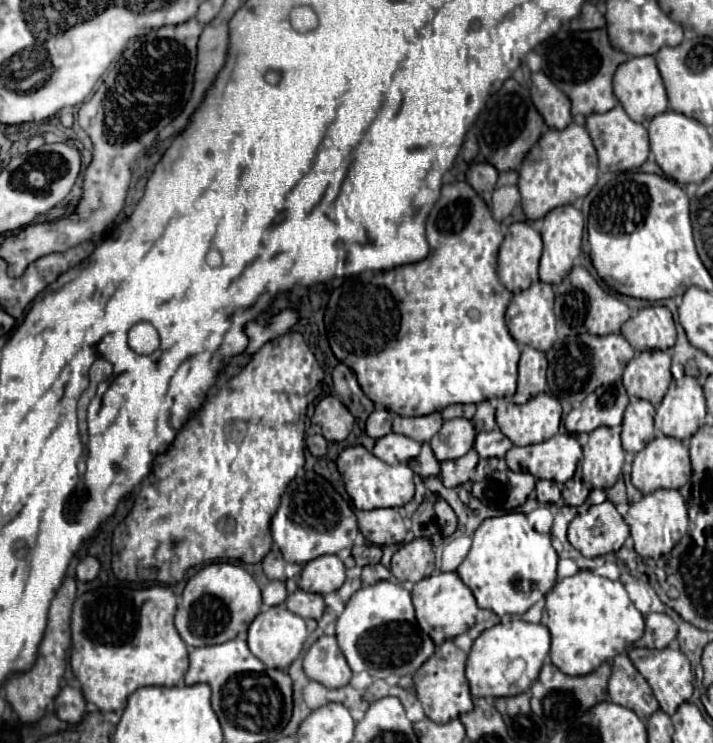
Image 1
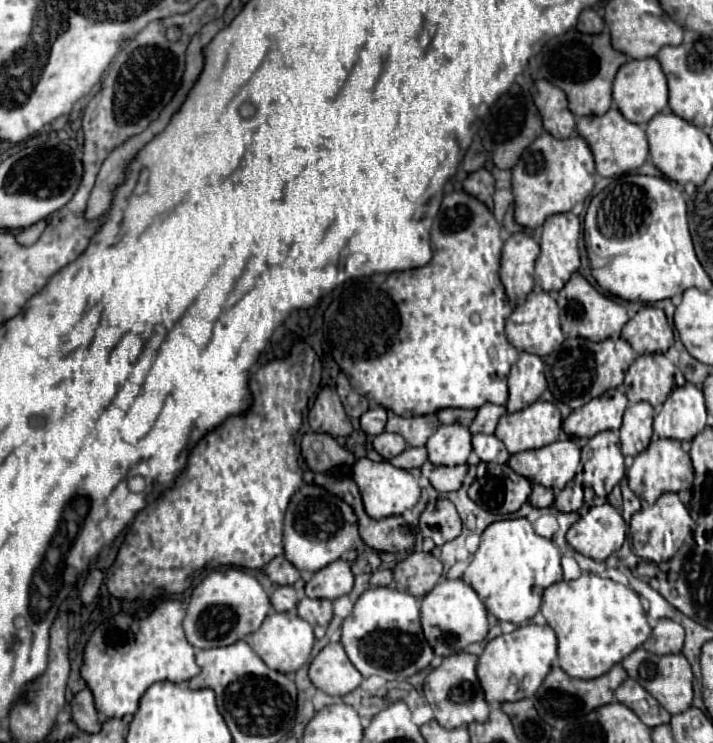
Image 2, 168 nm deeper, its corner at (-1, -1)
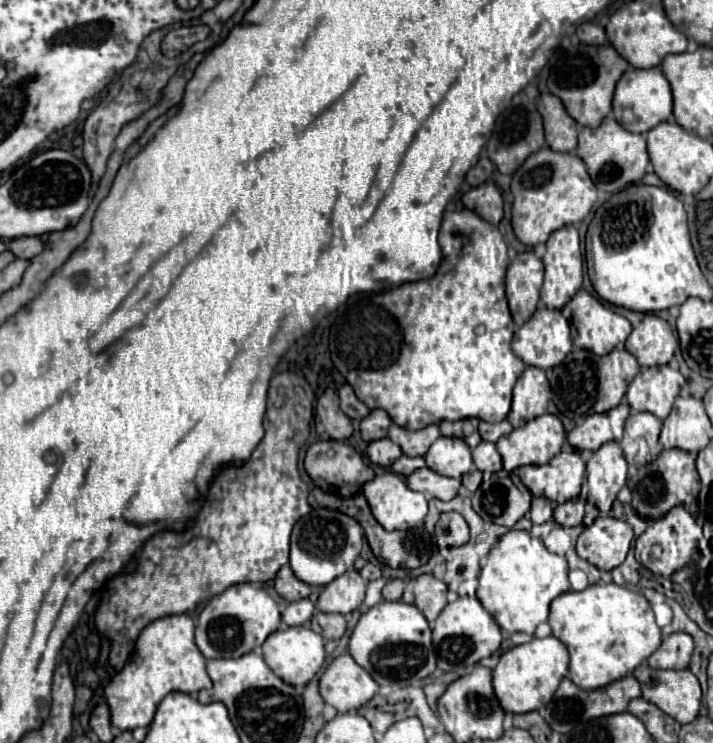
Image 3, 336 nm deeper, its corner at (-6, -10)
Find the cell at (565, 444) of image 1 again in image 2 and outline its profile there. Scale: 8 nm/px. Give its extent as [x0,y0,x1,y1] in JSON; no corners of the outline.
[508,439,580,489]

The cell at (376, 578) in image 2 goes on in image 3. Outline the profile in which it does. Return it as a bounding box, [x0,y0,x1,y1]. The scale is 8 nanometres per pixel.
[383,580,405,600]

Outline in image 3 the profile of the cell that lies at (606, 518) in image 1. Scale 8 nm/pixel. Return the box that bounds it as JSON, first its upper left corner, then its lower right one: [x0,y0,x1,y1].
[577,518,633,570]

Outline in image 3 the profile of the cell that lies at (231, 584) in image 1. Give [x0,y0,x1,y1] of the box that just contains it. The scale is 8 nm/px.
[195,584,281,658]

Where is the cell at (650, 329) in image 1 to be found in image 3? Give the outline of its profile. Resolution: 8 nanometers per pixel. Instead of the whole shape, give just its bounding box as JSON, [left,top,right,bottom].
[625,314,679,366]

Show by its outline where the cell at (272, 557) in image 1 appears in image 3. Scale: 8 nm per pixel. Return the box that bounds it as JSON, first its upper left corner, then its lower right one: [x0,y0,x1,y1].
[275,566,311,602]

